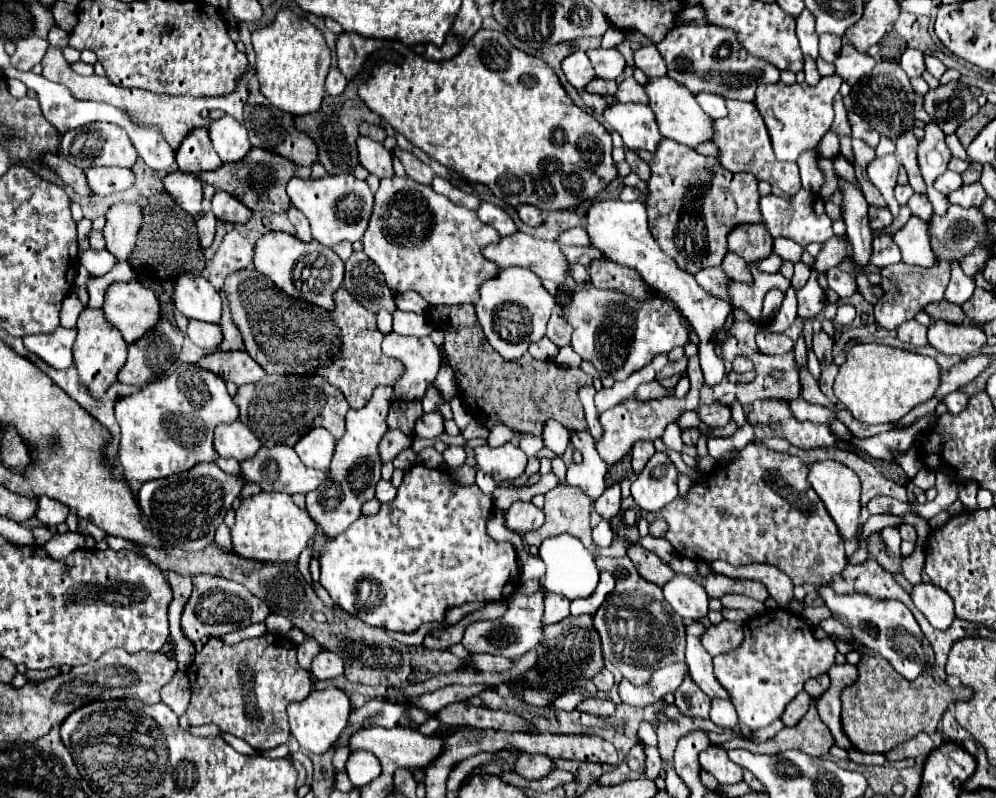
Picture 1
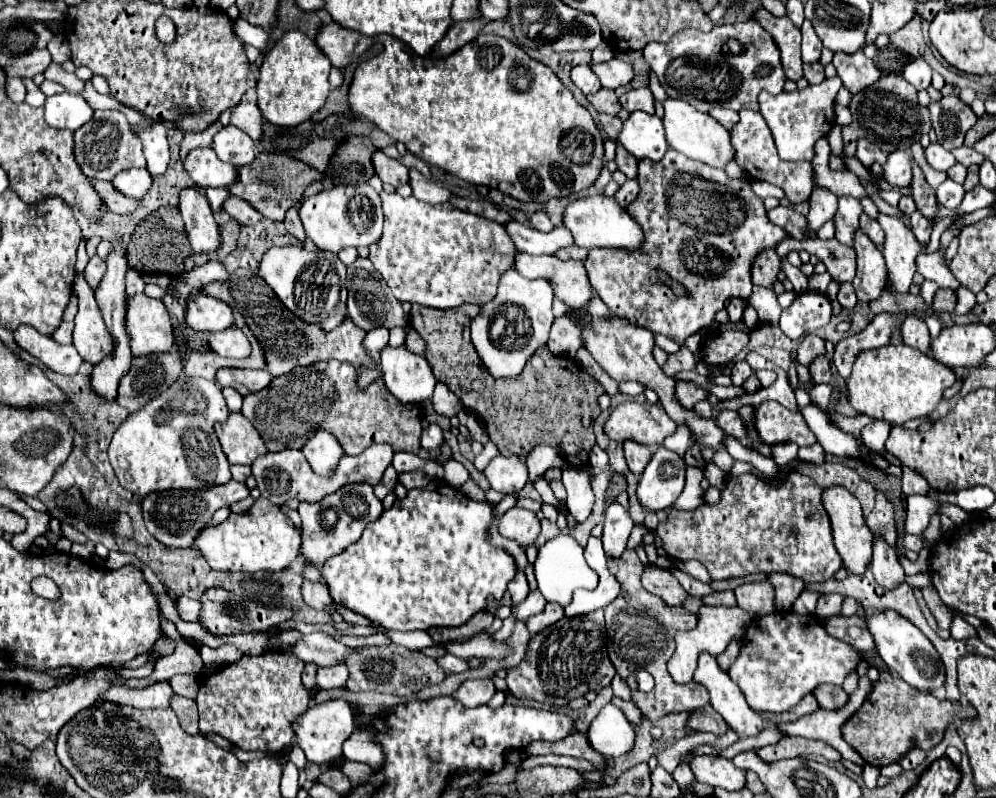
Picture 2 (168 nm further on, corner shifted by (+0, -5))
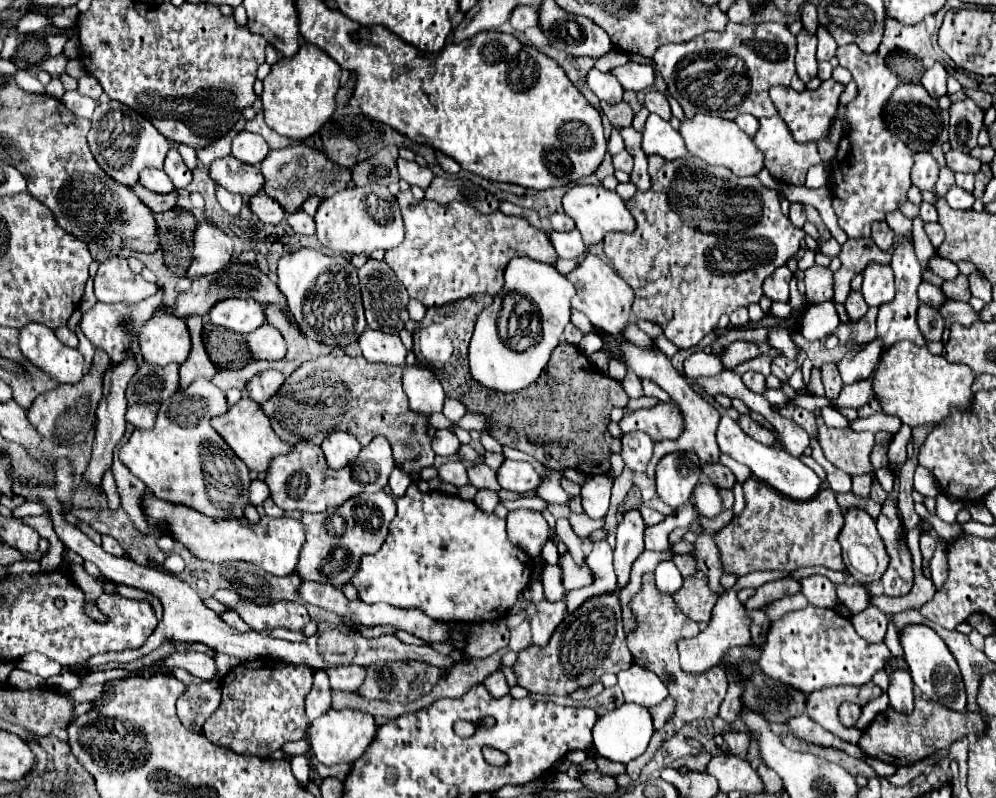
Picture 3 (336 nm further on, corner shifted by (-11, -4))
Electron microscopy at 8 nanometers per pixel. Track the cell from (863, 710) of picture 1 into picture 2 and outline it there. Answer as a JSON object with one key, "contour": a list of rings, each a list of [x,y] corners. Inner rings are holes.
{"contour":[[[880,671],[878,681],[874,681],[870,695],[862,707],[842,725],[842,735],[848,745],[852,745],[866,763],[874,767],[884,767],[900,761],[904,753],[912,747],[932,749],[940,743],[946,727],[954,719],[972,719],[976,709],[972,705],[962,705],[960,701],[938,699],[930,691],[920,691],[894,677],[890,671]]]}

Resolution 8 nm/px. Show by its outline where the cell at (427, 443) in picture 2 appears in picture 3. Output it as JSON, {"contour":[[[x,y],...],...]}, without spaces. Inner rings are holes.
{"contour":[[[437,430],[433,436],[433,452],[439,456],[455,456],[459,446],[461,444],[451,430]]]}

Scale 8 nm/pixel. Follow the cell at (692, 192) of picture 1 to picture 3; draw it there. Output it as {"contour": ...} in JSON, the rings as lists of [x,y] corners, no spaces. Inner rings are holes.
{"contour":[[[691,154],[679,160],[649,156],[649,166],[651,188],[647,192],[637,192],[627,202],[627,210],[637,222],[635,232],[607,234],[603,240],[605,254],[613,262],[617,274],[635,292],[635,318],[657,322],[677,348],[691,348],[715,330],[723,314],[759,302],[763,296],[763,280],[799,252],[805,232],[797,230],[791,220],[783,216],[779,194],[765,188],[757,178],[733,176],[727,168],[713,168]]]}

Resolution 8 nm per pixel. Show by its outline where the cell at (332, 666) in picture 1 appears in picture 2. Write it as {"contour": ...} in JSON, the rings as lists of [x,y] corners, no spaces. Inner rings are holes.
{"contour":[[[338,663],[332,667],[320,667],[318,675],[316,675],[318,687],[322,687],[322,689],[346,687],[346,679],[348,679],[348,669],[344,663]]]}

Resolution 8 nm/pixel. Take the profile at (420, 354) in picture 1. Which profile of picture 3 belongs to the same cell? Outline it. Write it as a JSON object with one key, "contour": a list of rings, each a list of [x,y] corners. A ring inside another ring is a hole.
{"contour":[[[409,366],[403,370],[403,390],[409,398],[409,408],[415,414],[431,416],[443,410],[445,392],[437,376],[421,366]]]}

